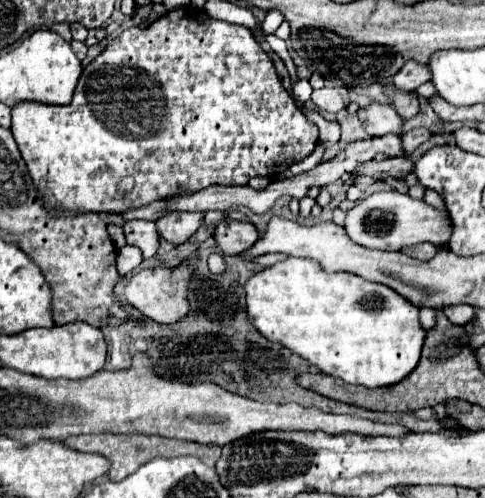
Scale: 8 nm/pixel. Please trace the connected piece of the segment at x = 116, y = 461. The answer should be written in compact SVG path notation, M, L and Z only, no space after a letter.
M102 433L102 435L76 435L68 437L64 441L68 447L76 451L88 451L88 453L98 453L104 455L106 459L112 461L112 469L108 473L110 479L120 481L128 475L132 475L142 463L148 463L154 457L180 457L180 455L196 455L202 459L206 465L214 465L220 459L220 447L216 445L202 445L202 443L190 443L190 441L178 441L178 439L166 439L166 437L146 437L146 435L112 435L112 433Z

